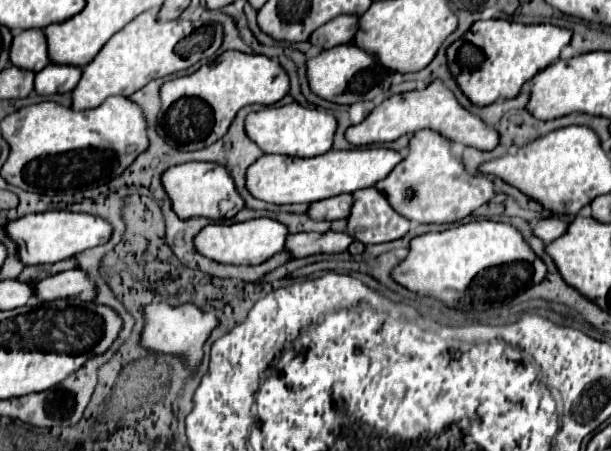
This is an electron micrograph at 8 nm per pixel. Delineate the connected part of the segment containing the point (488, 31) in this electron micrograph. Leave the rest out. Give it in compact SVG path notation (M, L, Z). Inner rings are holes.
M506 19L476 21L472 29L448 47L448 65L454 79L476 105L490 105L496 99L520 95L524 83L554 63L572 41L572 31L554 25L524 25ZM482 53L482 61L480 61Z

